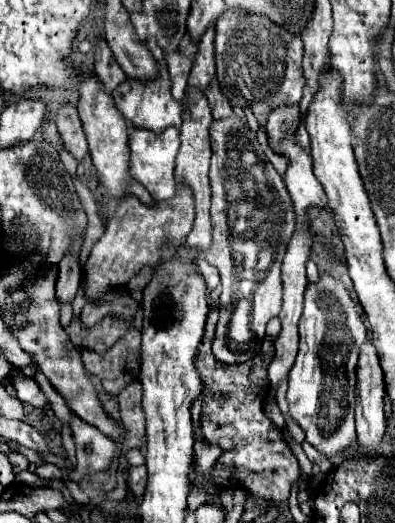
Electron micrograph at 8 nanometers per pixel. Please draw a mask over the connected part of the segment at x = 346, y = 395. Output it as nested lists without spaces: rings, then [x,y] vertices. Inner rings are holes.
[[[323,274],[317,282],[309,282],[305,290],[303,318],[299,322],[299,354],[289,374],[287,402],[289,402],[289,414],[303,428],[307,442],[313,444],[327,458],[333,458],[345,448],[351,448],[357,440],[357,434],[355,434],[355,388],[357,388],[355,368],[357,368],[359,348],[365,340],[367,340],[365,312],[361,304],[351,298],[345,284],[333,278],[331,274]]]

